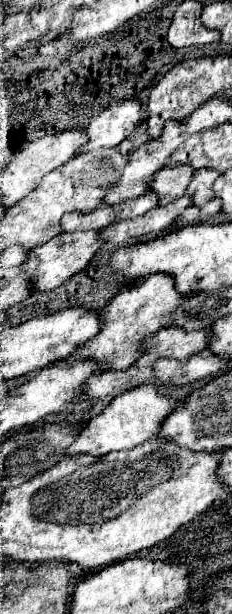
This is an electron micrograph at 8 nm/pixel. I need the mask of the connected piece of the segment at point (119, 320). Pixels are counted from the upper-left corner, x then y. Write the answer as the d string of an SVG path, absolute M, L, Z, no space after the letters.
M156 274L144 280L142 284L134 288L122 288L112 296L108 306L100 312L102 328L100 332L78 346L72 354L68 354L66 360L80 362L80 360L96 360L102 370L126 370L136 362L136 356L140 356L140 346L144 336L156 334L160 328L168 326L172 320L172 312L184 302L172 284L170 276Z

